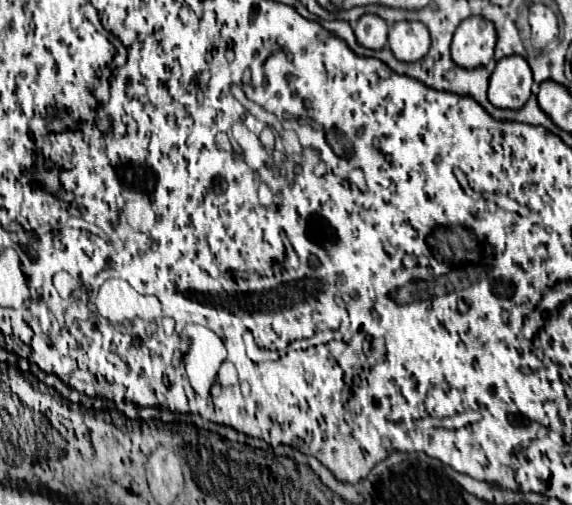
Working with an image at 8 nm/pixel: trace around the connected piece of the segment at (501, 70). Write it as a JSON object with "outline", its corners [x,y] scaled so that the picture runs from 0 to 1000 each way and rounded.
{"outline":[[[886,111],[869,123],[858,154],[851,194],[865,214],[914,214],[928,190],[932,150],[918,115]]]}

